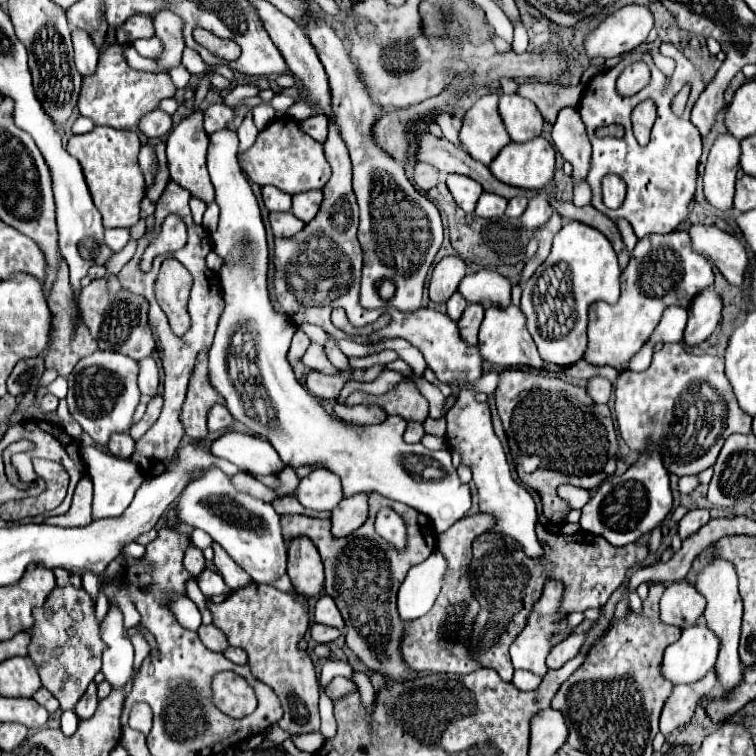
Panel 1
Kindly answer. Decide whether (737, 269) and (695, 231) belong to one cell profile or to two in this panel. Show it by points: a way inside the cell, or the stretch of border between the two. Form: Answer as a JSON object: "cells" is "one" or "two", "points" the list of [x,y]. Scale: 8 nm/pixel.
{"cells":"one","points":[[720,245]]}

